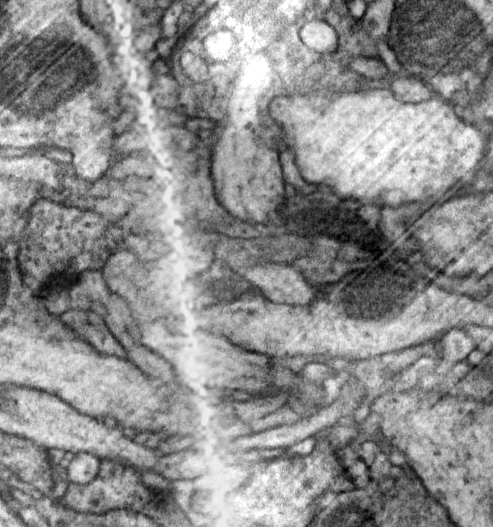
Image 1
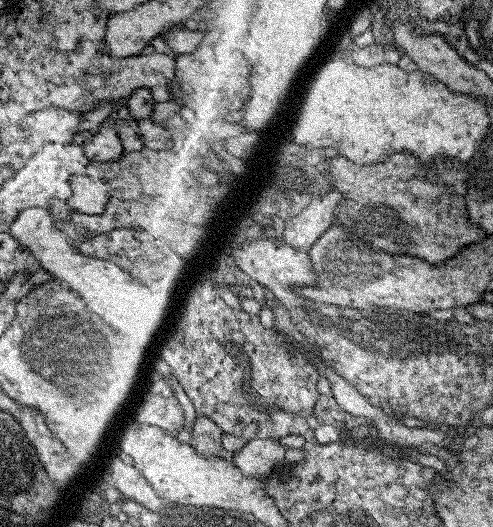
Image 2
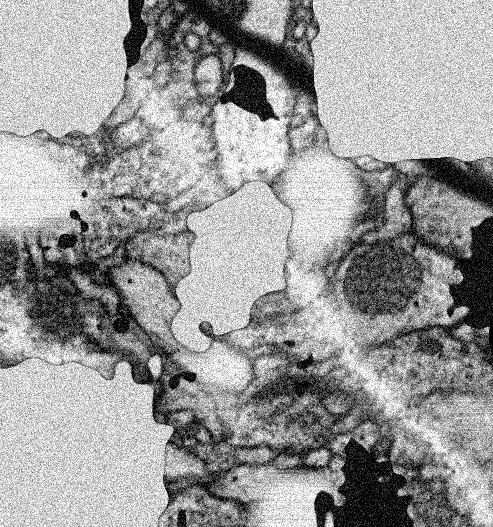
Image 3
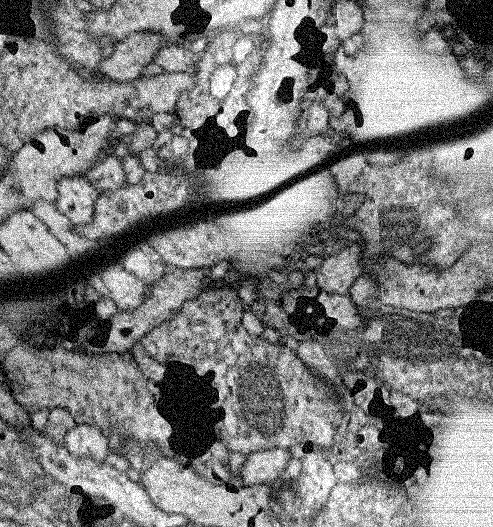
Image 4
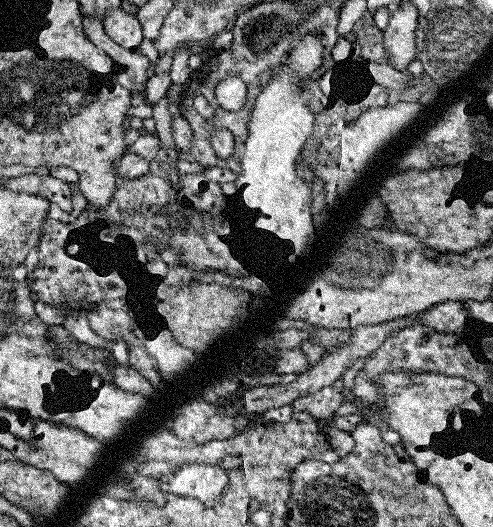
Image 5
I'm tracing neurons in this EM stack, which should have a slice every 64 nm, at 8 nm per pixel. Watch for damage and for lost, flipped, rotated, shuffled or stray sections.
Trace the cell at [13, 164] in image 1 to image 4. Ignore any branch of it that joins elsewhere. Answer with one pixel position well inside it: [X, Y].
[77, 199]

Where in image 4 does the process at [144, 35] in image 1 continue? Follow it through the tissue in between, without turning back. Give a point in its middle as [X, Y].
[145, 137]

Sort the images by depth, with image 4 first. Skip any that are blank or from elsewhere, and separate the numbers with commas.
4, 2, 3, 5, 1

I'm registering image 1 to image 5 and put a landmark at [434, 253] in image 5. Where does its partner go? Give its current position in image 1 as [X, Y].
[450, 282]

